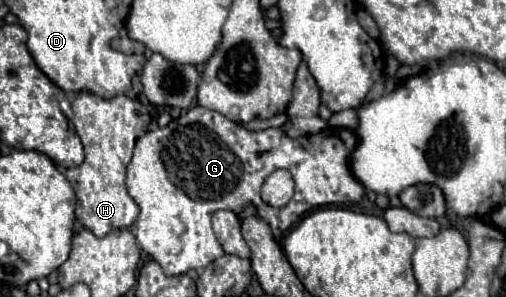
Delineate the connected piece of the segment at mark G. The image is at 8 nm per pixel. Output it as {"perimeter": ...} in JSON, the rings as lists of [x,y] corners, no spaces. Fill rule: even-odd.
{"perimeter":[[[197,105],[197,107],[189,109],[183,117],[173,119],[167,127],[161,127],[161,129],[157,129],[157,131],[147,131],[143,137],[137,139],[137,145],[135,145],[135,151],[133,151],[133,159],[131,159],[131,163],[127,165],[127,191],[129,191],[129,195],[133,197],[133,201],[135,201],[135,203],[139,205],[139,209],[141,209],[141,213],[139,213],[139,217],[137,217],[137,221],[135,221],[135,231],[133,231],[133,233],[137,233],[137,241],[139,241],[139,245],[141,245],[141,249],[143,249],[145,253],[149,253],[149,255],[161,265],[161,269],[163,269],[167,275],[181,275],[181,273],[187,273],[187,271],[191,271],[191,269],[201,271],[201,269],[207,267],[211,261],[223,257],[223,247],[217,243],[215,233],[213,233],[213,229],[211,229],[211,215],[213,215],[217,209],[231,209],[231,211],[235,211],[235,213],[239,215],[247,205],[253,205],[253,207],[257,209],[257,217],[261,217],[263,221],[267,221],[267,223],[271,225],[275,237],[281,237],[287,229],[295,227],[295,225],[301,221],[301,215],[305,215],[307,211],[311,211],[311,209],[315,209],[315,207],[321,207],[321,205],[349,205],[349,203],[357,203],[357,201],[363,197],[365,189],[363,189],[363,185],[353,177],[351,167],[349,167],[349,155],[353,153],[355,145],[357,145],[357,137],[355,137],[353,131],[349,131],[349,129],[339,129],[335,135],[329,133],[329,131],[309,135],[309,145],[307,145],[307,137],[297,137],[297,139],[293,139],[293,137],[289,137],[283,129],[249,131],[249,129],[237,125],[235,121],[227,119],[227,117],[221,115],[221,113]],[[275,169],[293,169],[293,179],[295,179],[295,195],[293,195],[291,203],[285,205],[285,207],[279,207],[279,209],[275,209],[275,207],[271,207],[271,205],[265,205],[265,203],[261,201],[261,197],[259,197],[259,195],[261,195],[261,185],[263,185],[263,181],[265,181]]]}

